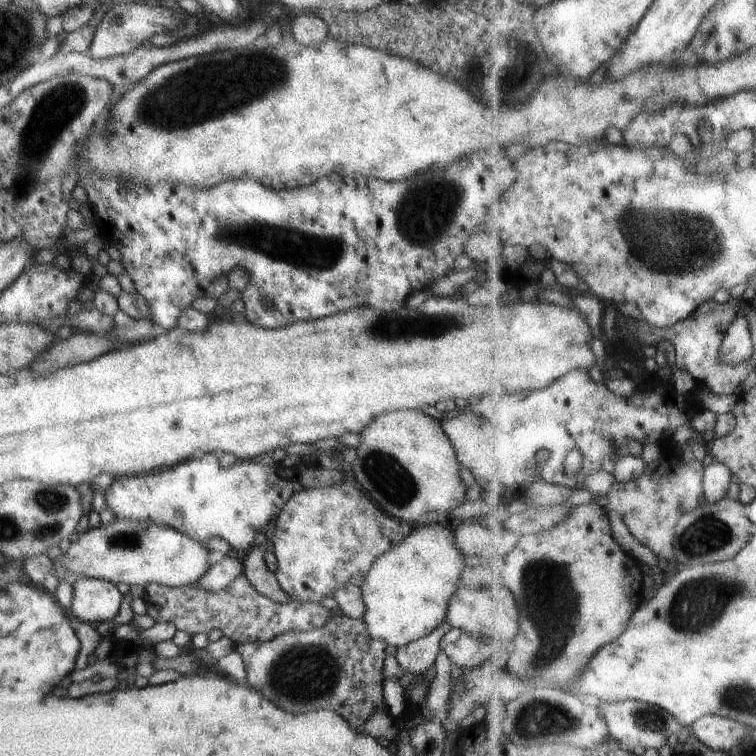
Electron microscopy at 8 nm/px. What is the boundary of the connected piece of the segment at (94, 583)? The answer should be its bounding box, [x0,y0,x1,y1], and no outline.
[69,576,125,626]

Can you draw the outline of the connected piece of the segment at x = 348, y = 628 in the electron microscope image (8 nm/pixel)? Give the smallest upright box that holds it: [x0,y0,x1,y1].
[235,613,387,728]

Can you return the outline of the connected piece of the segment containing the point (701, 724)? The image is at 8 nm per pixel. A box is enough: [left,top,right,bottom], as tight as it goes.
[691,715,752,751]

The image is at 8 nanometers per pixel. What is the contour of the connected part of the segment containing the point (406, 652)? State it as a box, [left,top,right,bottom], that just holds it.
[395,622,452,676]

